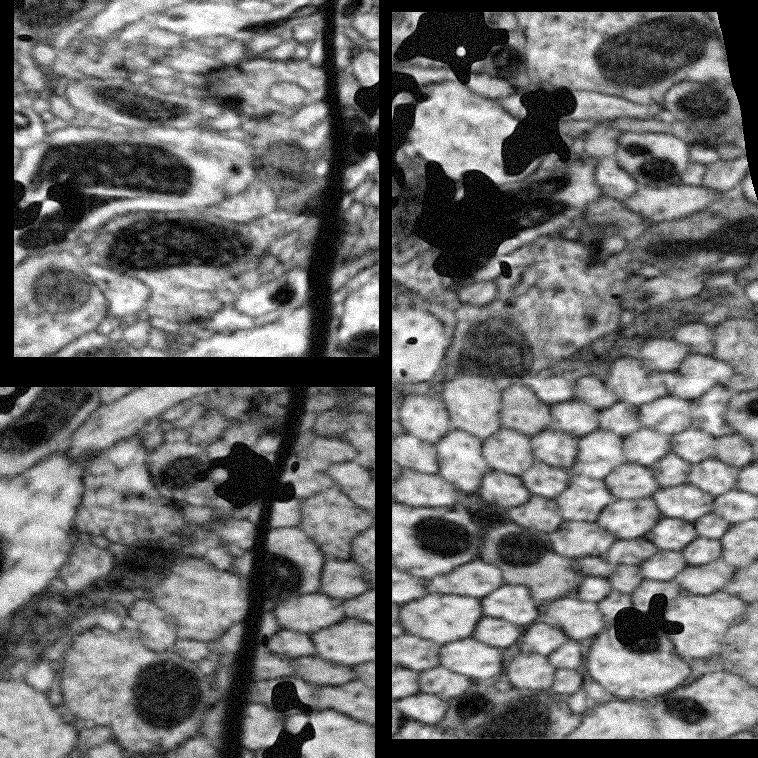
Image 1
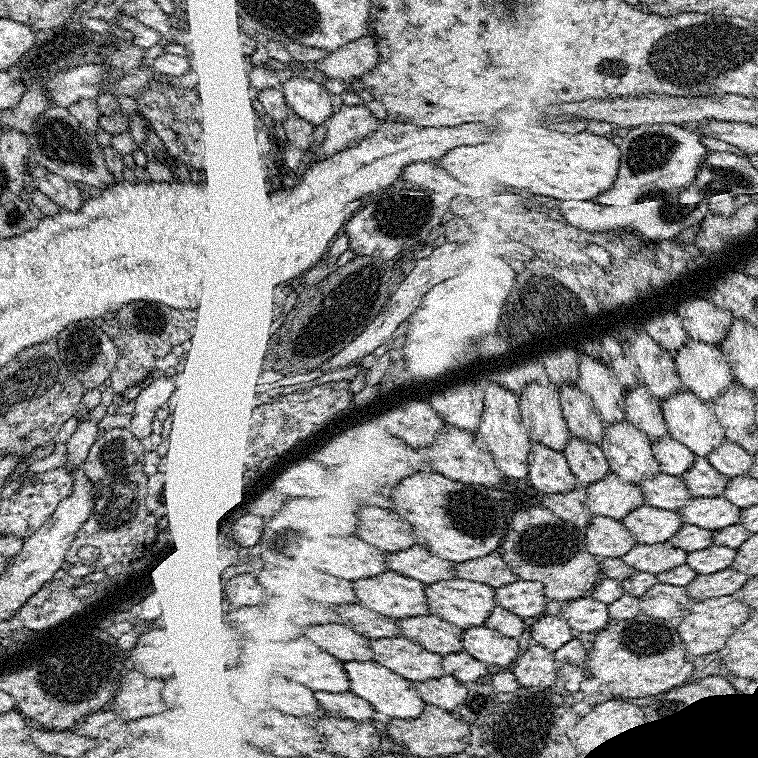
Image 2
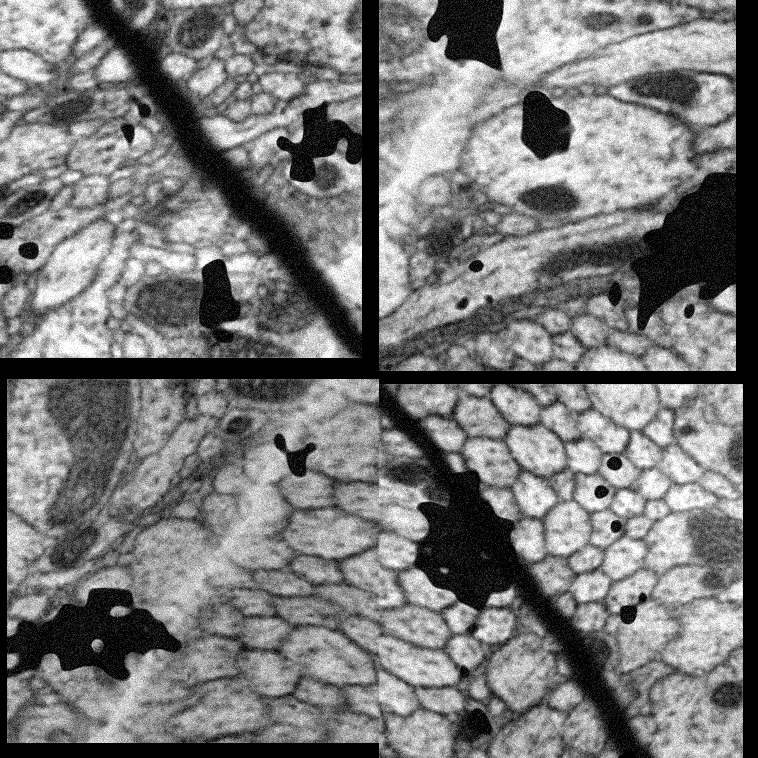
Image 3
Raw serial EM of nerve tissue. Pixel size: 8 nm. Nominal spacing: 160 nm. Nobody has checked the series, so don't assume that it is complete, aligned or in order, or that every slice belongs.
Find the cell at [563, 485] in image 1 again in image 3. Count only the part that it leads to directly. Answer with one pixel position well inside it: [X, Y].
[539, 451]

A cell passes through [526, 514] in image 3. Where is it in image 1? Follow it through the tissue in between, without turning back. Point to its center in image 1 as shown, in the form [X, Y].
[586, 497]

